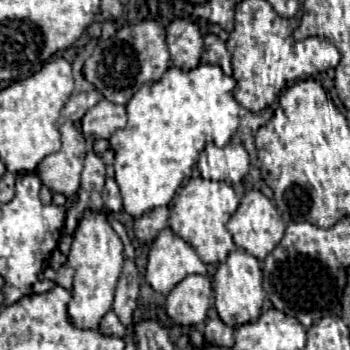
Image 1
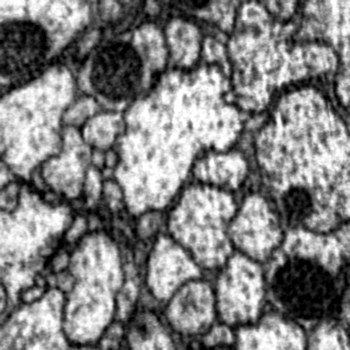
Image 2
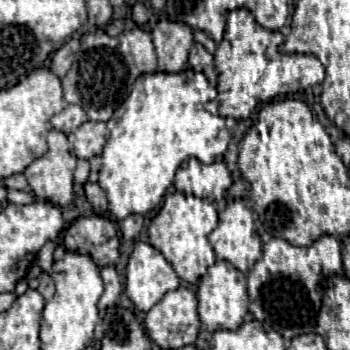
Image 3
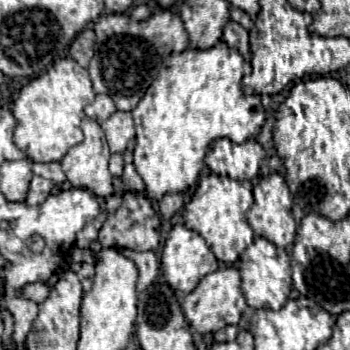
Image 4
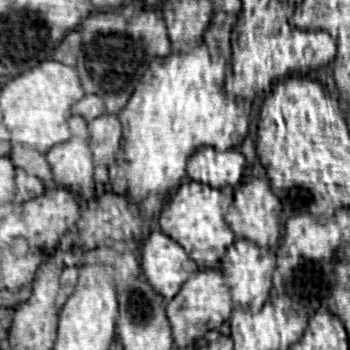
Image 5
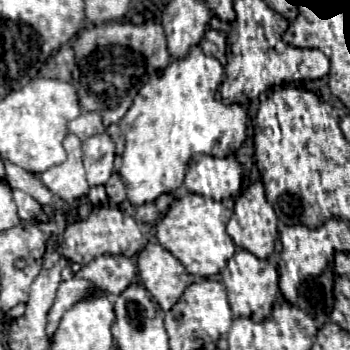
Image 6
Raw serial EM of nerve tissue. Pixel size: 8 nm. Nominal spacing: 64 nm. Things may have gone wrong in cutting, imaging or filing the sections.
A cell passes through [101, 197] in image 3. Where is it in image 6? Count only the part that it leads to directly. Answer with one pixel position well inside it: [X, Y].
[115, 188]

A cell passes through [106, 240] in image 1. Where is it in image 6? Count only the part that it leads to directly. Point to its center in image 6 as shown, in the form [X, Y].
[80, 349]

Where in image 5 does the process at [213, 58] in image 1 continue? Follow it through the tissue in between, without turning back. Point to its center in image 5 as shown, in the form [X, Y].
[217, 38]

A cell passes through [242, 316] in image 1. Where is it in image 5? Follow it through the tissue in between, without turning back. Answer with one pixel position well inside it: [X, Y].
[249, 270]

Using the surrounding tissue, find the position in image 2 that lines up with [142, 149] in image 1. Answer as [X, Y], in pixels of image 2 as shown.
[141, 156]

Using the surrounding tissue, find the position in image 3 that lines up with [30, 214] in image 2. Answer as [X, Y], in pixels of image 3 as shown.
[12, 220]

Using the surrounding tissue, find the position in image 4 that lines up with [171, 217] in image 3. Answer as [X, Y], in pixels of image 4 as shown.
[208, 201]

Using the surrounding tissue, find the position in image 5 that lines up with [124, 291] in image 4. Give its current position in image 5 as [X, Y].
[105, 295]

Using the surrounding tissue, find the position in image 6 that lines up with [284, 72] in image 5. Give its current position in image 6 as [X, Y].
[279, 84]

